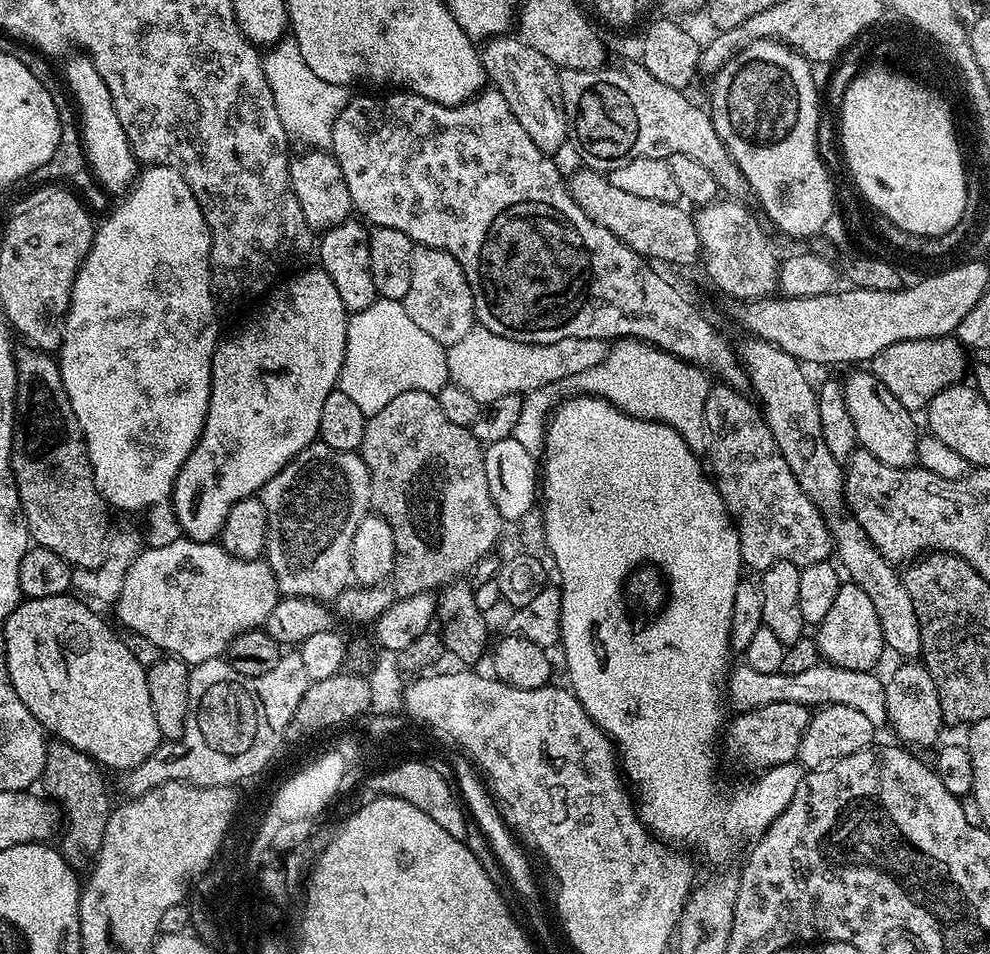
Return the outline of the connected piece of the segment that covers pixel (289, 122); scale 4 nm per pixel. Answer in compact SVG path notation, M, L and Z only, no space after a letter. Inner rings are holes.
M285 36L267 52L263 55L261 64L271 93L274 94L275 108L288 136L314 150L329 149L332 145L334 122L350 99L349 89L326 82L312 72L292 36Z

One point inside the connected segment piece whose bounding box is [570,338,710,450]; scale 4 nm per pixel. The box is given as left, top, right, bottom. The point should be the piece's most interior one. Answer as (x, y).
(640, 380)

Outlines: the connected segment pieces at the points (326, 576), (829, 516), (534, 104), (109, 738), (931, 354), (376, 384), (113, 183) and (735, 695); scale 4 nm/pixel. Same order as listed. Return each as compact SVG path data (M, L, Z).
M313 442L301 450L280 473L270 478L258 495L266 506L268 533L264 556L272 567L277 593L281 597L306 596L336 601L352 580L350 550L354 546L358 522L362 522L362 518L370 512L370 474L359 451L343 452L322 442Z
M744 338L738 344L738 355L750 386L752 384L761 400L764 422L782 458L786 458L786 466L790 466L790 474L794 474L798 486L802 486L812 505L828 524L839 567L851 583L866 590L866 598L873 603L887 651L897 652L900 658L919 657L922 638L918 630L918 614L914 614L914 602L910 602L903 575L873 546L856 517L849 513L844 499L846 472L841 461L830 454L826 441L822 439L822 418L818 418L816 388L808 381L801 361L795 360L778 346L755 338Z
M498 34L484 48L481 47L480 55L487 77L491 83L496 82L497 91L506 99L506 104L534 144L542 151L554 154L568 139L570 130L564 116L559 71L555 64L544 54L539 54L527 41L504 35L508 34Z
M72 594L41 600L24 598L13 608L2 624L8 677L18 698L22 698L36 721L49 733L82 750L105 769L131 770L153 756L162 743L150 702L146 668L94 609L87 608L83 599L75 598L80 599Z
M935 336L929 340L894 342L894 346L886 346L886 350L876 357L874 375L894 398L898 398L898 402L902 402L902 406L906 406L909 410L923 409L928 401L934 398L934 394L950 387L951 384L961 383L960 367L964 364L964 354L966 354L965 346L960 343L959 339L952 336Z
M378 298L361 312L349 315L338 388L357 404L366 418L378 414L386 402L398 398L398 394L406 394L406 390L438 394L447 383L448 353L445 345L434 342L426 330L419 328L410 314L406 314L401 301Z
M72 54L68 58L64 72L62 68L62 80L78 113L80 142L84 145L88 168L97 184L108 194L123 197L135 184L138 175L138 161L132 152L132 143L126 138L126 130L118 118L118 110L114 110L110 90L106 90L106 82L102 82L102 74L98 74L92 59L83 54Z
M827 662L818 663L810 670L802 670L802 674L786 674L782 671L774 674L761 674L759 670L750 670L750 666L745 663L741 663L739 667L733 667L726 676L726 700L727 703L729 700L736 710L761 708L770 706L774 702L794 702L805 706L841 704L859 710L861 714L866 714L866 718L870 718L874 726L888 724L886 684L883 679L879 680L876 677L875 671L859 672L835 668L833 664Z

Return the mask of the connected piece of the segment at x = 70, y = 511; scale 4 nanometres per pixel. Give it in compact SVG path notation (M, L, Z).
M35 346L24 347L16 352L16 425L12 437L12 476L16 480L24 520L28 523L28 535L33 545L54 550L54 554L61 556L73 569L97 568L104 561L106 541L110 535L106 498L96 489L84 435L64 389L59 363L49 353Z

